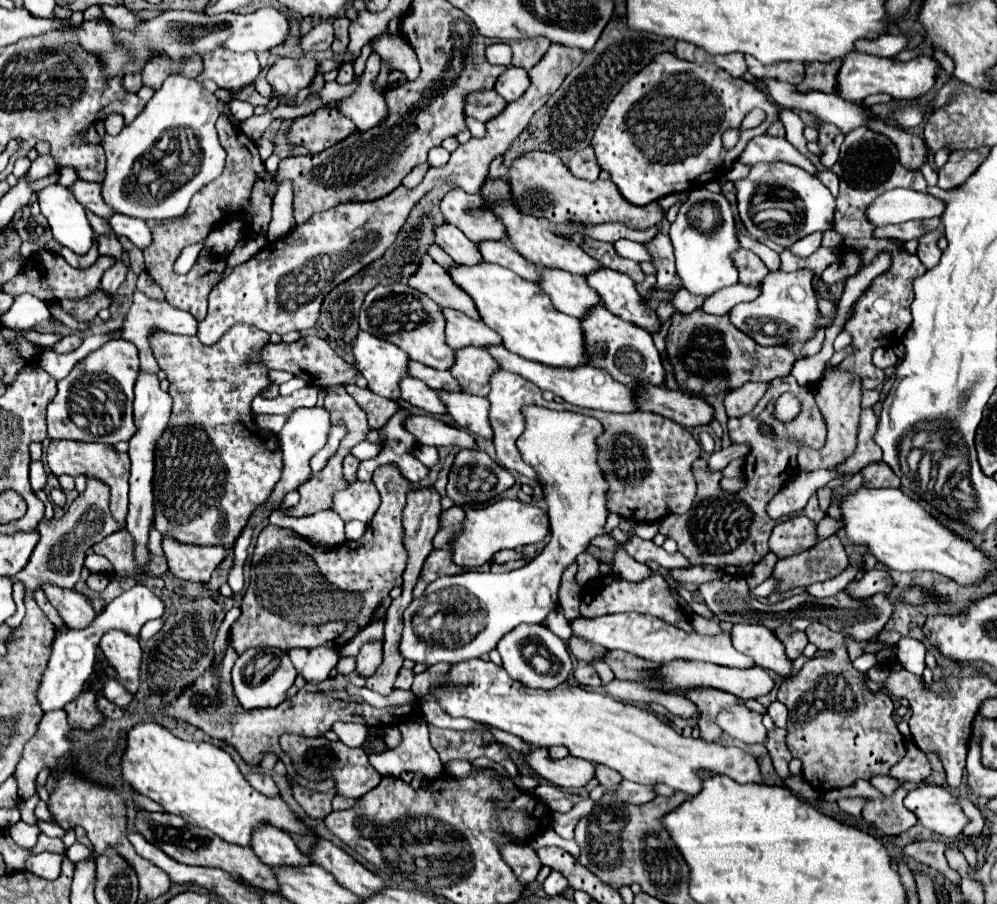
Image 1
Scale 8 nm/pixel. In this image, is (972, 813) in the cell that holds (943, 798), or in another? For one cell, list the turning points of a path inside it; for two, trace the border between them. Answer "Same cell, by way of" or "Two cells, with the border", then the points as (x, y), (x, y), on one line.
Two cells, with the border (955, 793), (960, 808), (962, 809), (964, 816), (966, 816), (966, 818), (968, 819), (966, 827), (962, 830), (961, 838)

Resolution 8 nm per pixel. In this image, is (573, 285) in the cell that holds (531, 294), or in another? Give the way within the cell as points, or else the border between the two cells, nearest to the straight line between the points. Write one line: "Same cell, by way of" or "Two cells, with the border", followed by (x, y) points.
Two cells, with the border (536, 281), (536, 284), (549, 296), (556, 310), (580, 319)

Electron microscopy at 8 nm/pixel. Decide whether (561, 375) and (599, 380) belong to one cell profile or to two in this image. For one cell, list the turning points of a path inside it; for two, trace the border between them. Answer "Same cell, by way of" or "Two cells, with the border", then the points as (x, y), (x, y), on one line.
Same cell, by way of (598, 374)

